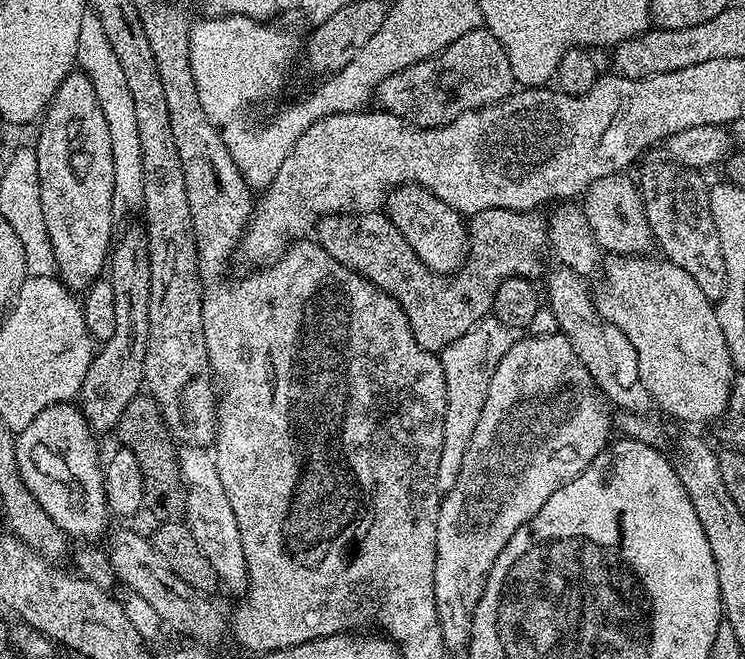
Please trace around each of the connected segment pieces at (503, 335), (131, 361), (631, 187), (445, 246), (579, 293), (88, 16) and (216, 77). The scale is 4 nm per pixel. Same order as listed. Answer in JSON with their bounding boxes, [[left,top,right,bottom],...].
[[438,314,513,472],[78,227,150,433],[582,174,654,254],[386,184,468,272],[546,263,652,413],[76,10,144,209],[188,15,296,125]]

